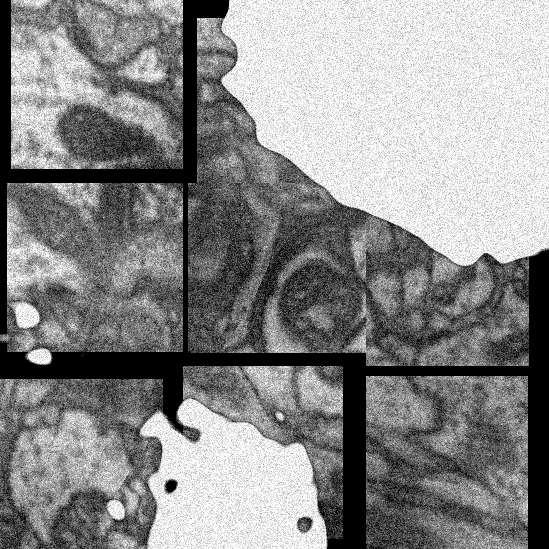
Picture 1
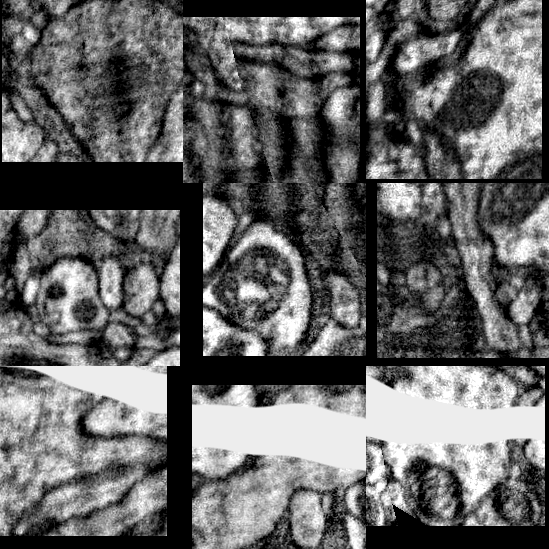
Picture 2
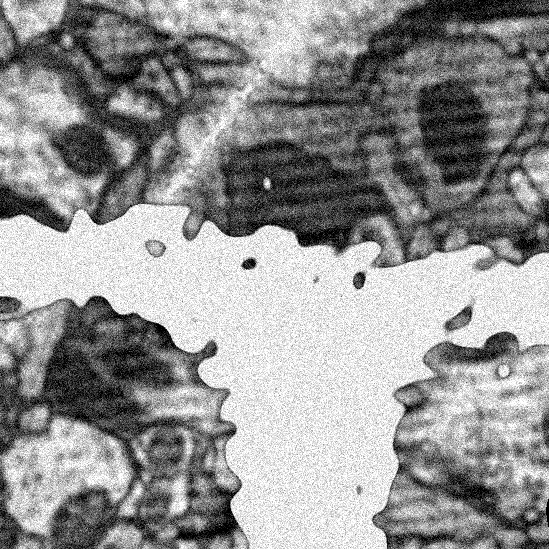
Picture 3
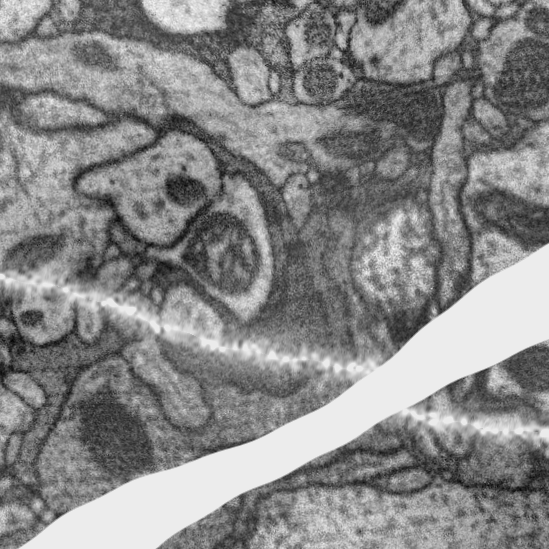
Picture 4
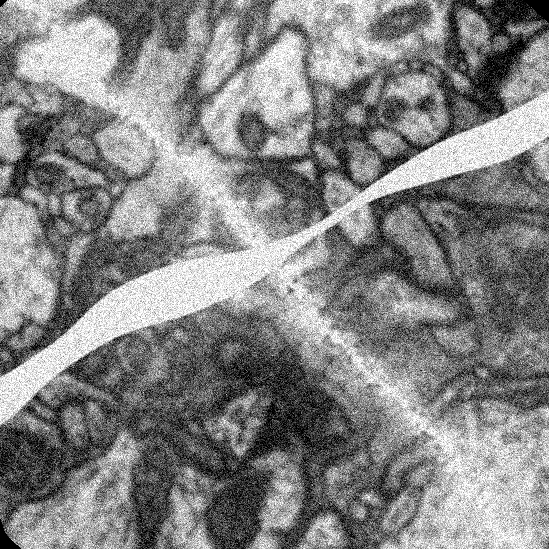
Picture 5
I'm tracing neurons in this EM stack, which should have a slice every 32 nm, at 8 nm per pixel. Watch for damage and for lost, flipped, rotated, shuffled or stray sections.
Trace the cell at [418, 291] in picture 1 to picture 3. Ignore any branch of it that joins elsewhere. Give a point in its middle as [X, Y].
[456, 242]

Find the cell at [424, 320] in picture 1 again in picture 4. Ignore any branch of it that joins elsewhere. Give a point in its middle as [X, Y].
[113, 273]

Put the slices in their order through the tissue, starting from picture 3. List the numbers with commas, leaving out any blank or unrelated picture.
3, 4, 2, 5, 1

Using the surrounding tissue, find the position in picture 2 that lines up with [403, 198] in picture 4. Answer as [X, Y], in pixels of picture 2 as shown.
[426, 236]

